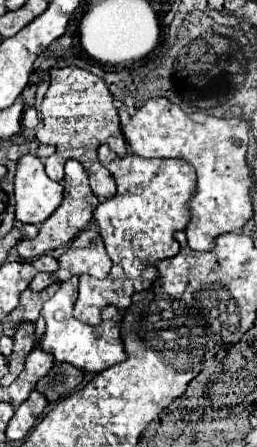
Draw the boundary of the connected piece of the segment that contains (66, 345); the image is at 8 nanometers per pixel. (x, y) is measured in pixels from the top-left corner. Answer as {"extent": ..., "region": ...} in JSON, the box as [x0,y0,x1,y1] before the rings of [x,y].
{"extent":[39,278,125,372],"region":[[[75,278],[61,282],[61,288],[55,292],[55,296],[51,296],[43,304],[41,316],[45,318],[47,328],[45,328],[45,334],[39,342],[39,346],[41,346],[41,350],[53,354],[57,362],[73,364],[85,372],[103,372],[109,366],[125,360],[125,350],[123,350],[123,340],[121,340],[123,316],[119,314],[119,310],[109,306],[103,312],[103,322],[99,326],[89,326],[89,324],[77,320],[73,316],[73,306],[75,306],[75,296],[77,296],[75,286],[77,286]]]}

